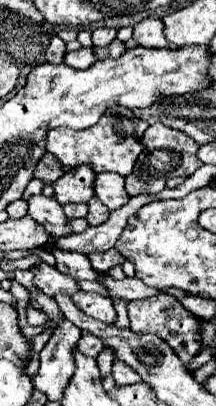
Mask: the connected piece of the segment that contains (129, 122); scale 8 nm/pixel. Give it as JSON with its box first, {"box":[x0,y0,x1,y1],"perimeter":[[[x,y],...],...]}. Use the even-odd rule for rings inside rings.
{"box":[46,107,148,177],"perimeter":[[[112,107],[106,113],[114,113],[114,115],[104,115],[94,127],[82,129],[82,131],[74,131],[68,127],[60,127],[60,129],[52,129],[48,131],[48,141],[46,141],[46,149],[56,155],[60,159],[62,165],[66,167],[78,167],[78,165],[90,165],[96,173],[118,173],[122,177],[130,175],[134,171],[134,165],[138,161],[138,155],[142,153],[142,137],[144,131],[148,129],[148,123],[134,117],[134,113],[126,107]]]}

